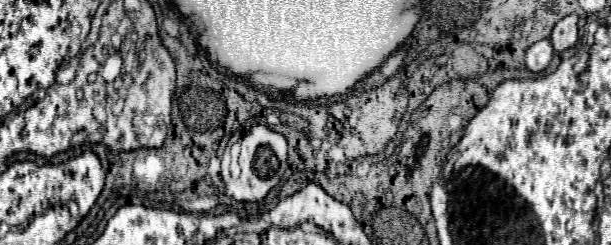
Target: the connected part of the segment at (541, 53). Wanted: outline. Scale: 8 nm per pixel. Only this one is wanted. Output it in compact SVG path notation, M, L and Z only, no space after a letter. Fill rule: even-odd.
M543 39L543 41L537 41L535 45L531 45L525 53L525 63L527 63L527 69L531 69L533 73L541 73L543 69L547 69L547 65L551 63L553 59L553 45L549 39Z

